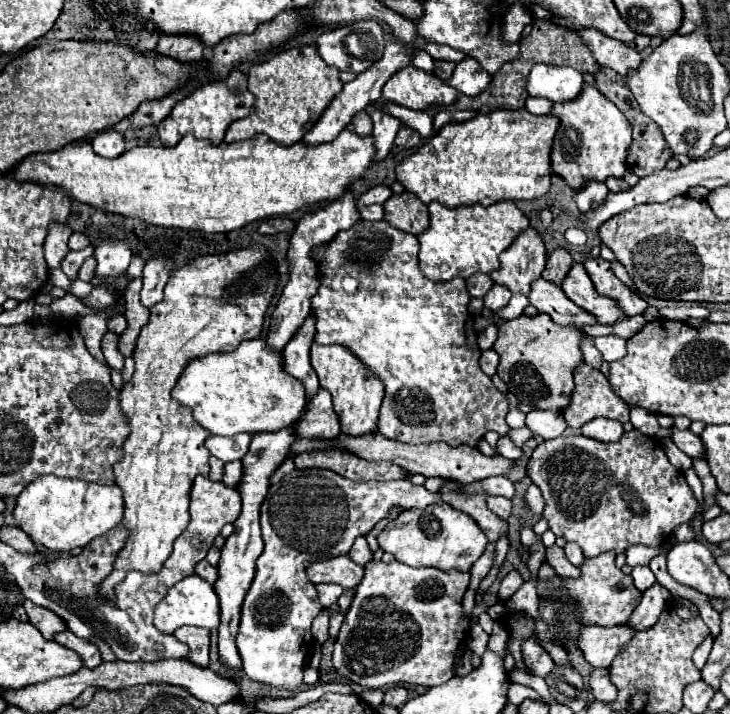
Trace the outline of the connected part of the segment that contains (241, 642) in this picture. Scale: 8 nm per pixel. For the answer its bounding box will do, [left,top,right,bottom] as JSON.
[236,468,440,692]

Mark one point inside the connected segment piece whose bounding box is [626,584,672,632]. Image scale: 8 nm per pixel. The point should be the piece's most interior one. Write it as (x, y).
(654, 600)

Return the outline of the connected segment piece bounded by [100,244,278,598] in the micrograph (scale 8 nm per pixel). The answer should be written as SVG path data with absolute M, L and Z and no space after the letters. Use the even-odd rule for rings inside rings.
M252 244L224 254L196 256L170 276L164 298L150 308L150 322L140 330L134 350L136 372L120 392L120 406L130 420L132 432L122 446L124 456L114 466L114 476L116 486L124 492L126 510L122 524L130 528L130 536L114 562L112 574L102 582L100 594L104 598L114 598L114 586L130 570L152 574L162 568L174 540L188 526L192 480L210 472L210 452L204 446L210 432L194 420L190 408L180 406L170 396L178 376L196 358L210 352L232 352L240 342L258 338L276 284L278 278L274 266L268 262L268 248ZM260 266L268 278L262 278L256 286L248 286L246 274ZM240 284L244 284L242 290Z

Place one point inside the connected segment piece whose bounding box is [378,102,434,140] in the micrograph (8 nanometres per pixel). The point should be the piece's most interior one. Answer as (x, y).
(421, 121)

